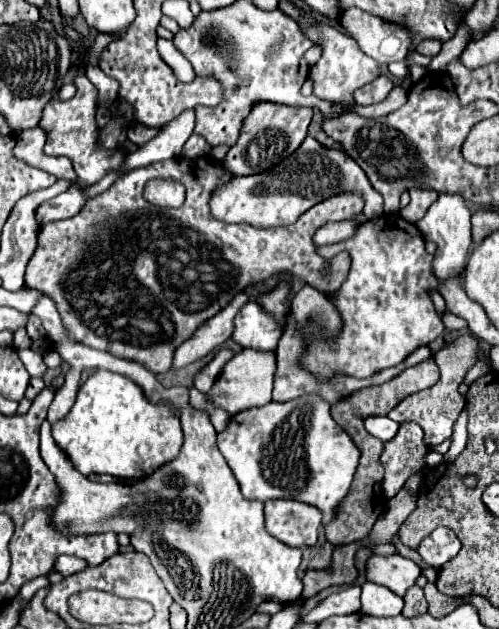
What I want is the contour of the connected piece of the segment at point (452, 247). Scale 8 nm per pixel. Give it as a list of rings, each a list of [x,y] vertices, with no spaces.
[[[440,194],[438,200],[434,202],[434,206],[430,206],[430,210],[426,212],[426,216],[416,222],[422,236],[438,246],[438,250],[434,254],[434,266],[432,266],[438,282],[448,282],[450,278],[458,278],[460,274],[464,274],[468,248],[472,244],[470,216],[472,216],[472,212],[468,210],[466,202],[462,202],[462,198],[458,198],[456,194]]]

